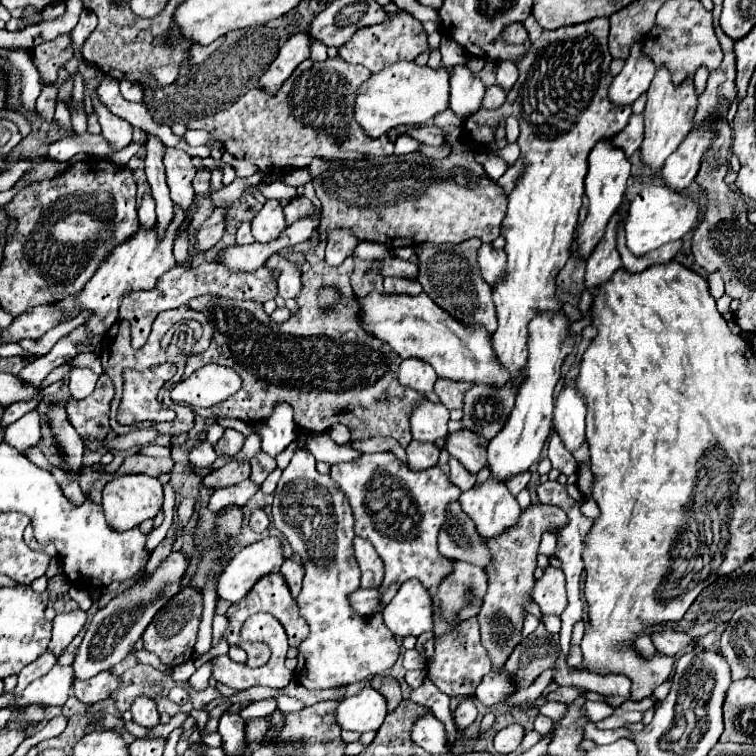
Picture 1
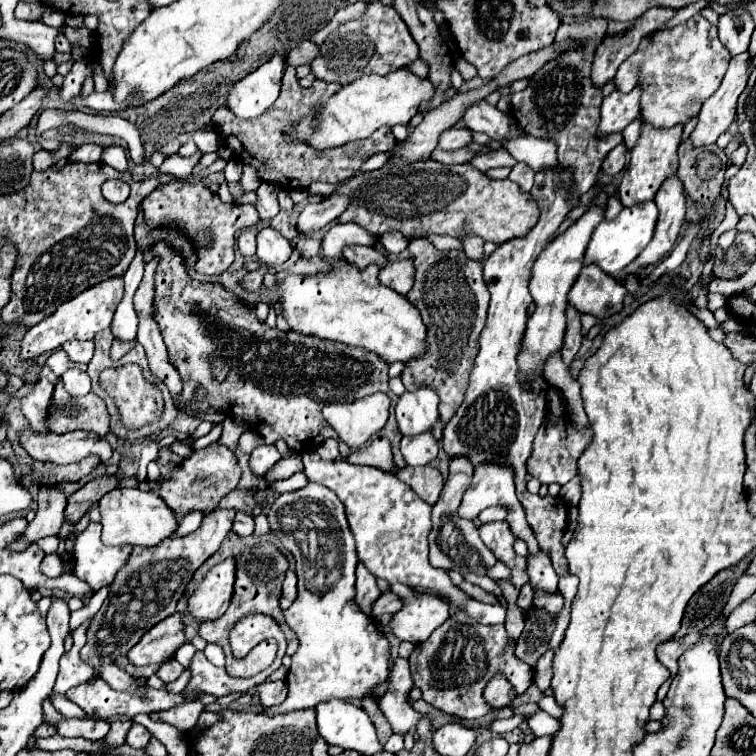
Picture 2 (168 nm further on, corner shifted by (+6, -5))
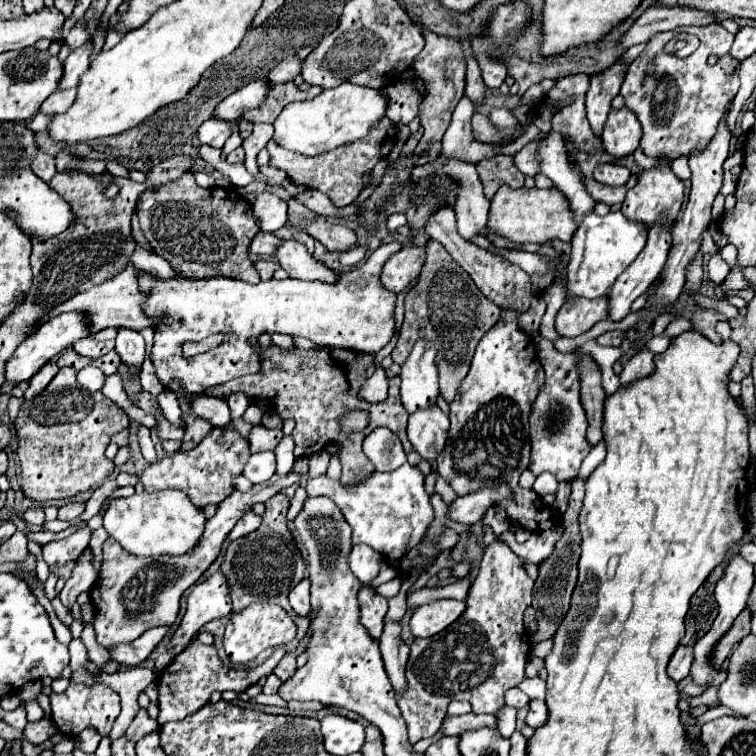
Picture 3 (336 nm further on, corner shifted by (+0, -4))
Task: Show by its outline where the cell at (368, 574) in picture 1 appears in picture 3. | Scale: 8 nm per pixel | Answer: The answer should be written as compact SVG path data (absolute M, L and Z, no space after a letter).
M362 585L358 591L358 601L360 601L360 615L362 615L362 625L368 629L368 633L378 639L384 627L384 615L388 611L388 599L378 595L374 587Z

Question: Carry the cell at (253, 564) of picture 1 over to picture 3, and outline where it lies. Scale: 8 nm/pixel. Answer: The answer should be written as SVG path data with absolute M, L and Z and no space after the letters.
M218 571L204 583L192 587L192 593L188 595L188 609L178 631L172 637L170 653L184 651L186 643L192 639L192 635L200 631L204 623L226 617L230 613L232 613L232 599L228 593L228 581L222 575L222 571Z

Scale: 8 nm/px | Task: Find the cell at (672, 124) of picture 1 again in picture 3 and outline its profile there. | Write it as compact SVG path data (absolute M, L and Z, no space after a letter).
M662 155L662 157L658 157L658 163L652 169L644 169L642 173L638 173L638 183L634 185L634 189L628 191L628 195L622 203L622 213L628 219L644 221L648 227L652 227L652 223L658 219L658 215L666 215L668 223L674 223L678 217L678 211L682 207L682 197L684 197L684 183L672 171L672 161L666 155Z

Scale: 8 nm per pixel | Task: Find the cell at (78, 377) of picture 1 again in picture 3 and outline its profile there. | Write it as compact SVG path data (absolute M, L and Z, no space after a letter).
M84 367L78 371L78 383L88 391L100 391L104 385L104 373L98 367Z

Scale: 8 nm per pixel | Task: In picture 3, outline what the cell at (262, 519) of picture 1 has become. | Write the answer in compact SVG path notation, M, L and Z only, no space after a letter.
M248 511L236 525L234 525L234 529L230 531L230 535L228 535L228 539L240 539L240 537L244 537L244 535L248 535L248 533L252 533L252 531L256 531L258 527L260 527L260 517L256 515L256 513L252 513L252 511Z

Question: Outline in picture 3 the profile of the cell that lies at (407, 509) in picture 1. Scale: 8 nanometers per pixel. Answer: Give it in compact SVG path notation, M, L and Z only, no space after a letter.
M408 463L392 473L374 471L350 485L342 485L324 473L312 477L306 491L308 495L328 495L334 499L352 527L352 543L370 545L398 571L398 575L412 575L414 571L420 571L420 575L428 573L430 563L456 543L456 531L448 527L436 539L430 537L428 531L434 521L430 495L424 489L424 475Z

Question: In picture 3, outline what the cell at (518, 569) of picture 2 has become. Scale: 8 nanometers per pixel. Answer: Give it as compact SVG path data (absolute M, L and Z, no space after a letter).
M496 539L486 547L486 553L480 563L480 573L474 579L466 597L466 611L444 631L428 639L414 639L410 647L412 651L406 667L408 691L404 695L396 695L398 707L408 725L410 743L428 739L440 729L440 723L446 715L446 707L450 701L456 699L468 701L476 715L480 713L496 715L504 707L504 693L510 687L518 687L526 679L524 667L530 657L530 645L528 645L528 633L522 623L522 615L524 609L532 603L532 587L534 581L528 577L524 569L524 559L518 557L504 541Z

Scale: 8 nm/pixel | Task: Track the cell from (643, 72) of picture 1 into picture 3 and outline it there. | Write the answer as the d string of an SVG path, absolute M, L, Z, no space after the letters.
M628 107L612 109L602 131L602 145L614 157L632 155L642 137L642 127Z

